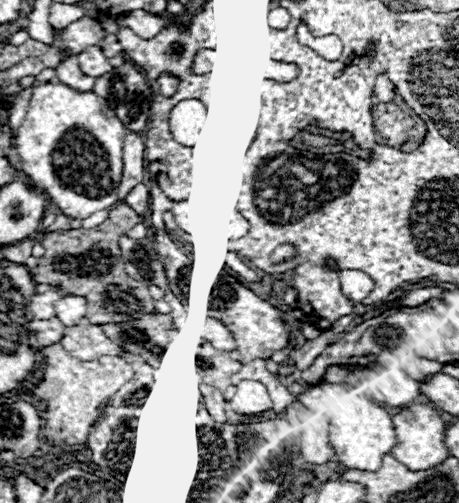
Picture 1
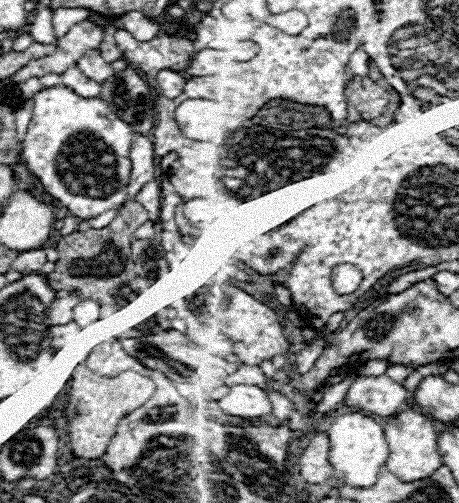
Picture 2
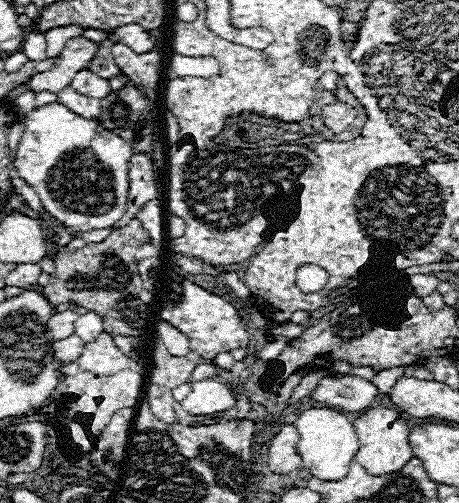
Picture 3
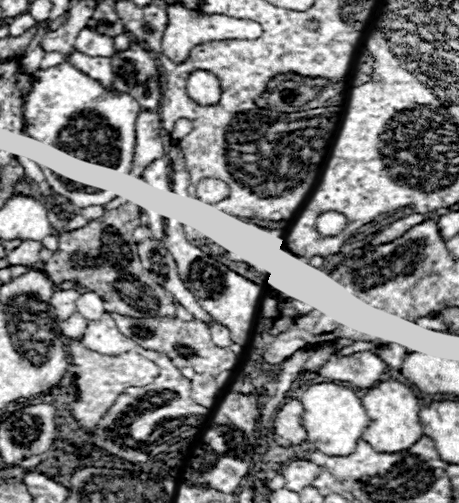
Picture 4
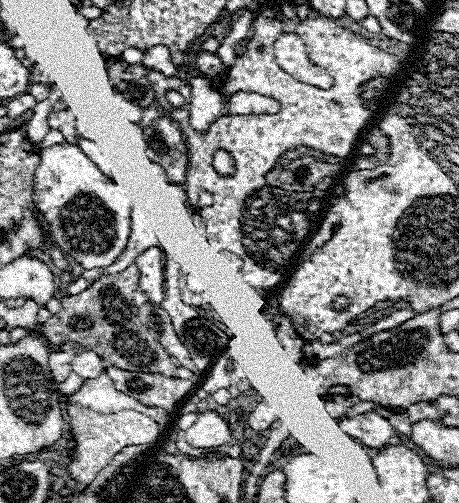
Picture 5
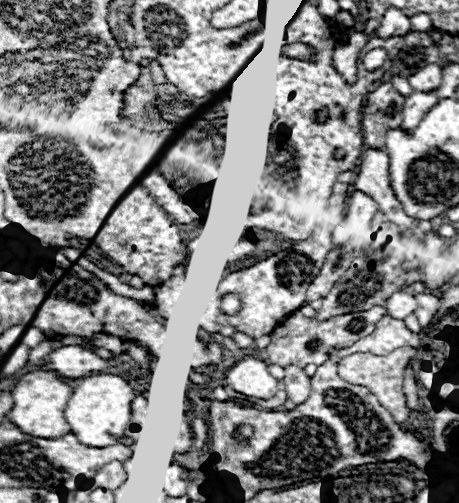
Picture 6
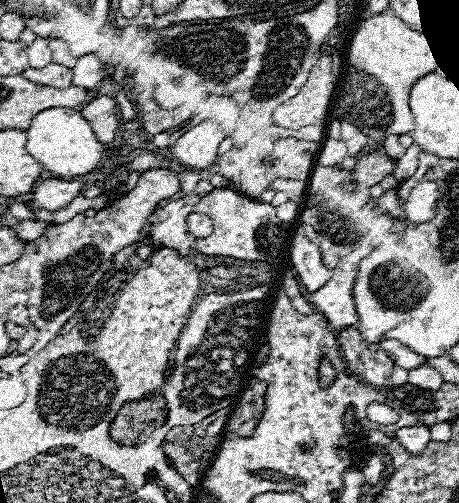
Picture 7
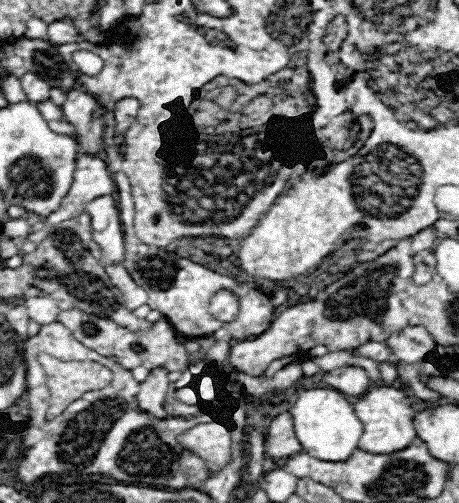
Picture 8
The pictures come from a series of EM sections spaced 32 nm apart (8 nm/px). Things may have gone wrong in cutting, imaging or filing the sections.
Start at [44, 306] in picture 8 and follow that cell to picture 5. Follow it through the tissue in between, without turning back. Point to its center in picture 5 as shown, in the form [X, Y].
[90, 365]

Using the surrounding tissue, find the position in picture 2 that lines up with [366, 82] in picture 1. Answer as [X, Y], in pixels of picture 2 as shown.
[337, 56]

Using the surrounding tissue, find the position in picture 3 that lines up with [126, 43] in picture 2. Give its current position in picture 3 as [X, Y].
[125, 56]

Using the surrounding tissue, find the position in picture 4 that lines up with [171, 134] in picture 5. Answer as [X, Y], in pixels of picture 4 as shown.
[144, 64]

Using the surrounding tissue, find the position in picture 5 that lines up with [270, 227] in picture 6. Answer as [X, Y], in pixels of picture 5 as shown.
[255, 283]

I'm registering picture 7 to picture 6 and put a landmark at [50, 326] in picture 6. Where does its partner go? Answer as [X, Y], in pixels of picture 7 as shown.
[47, 236]

